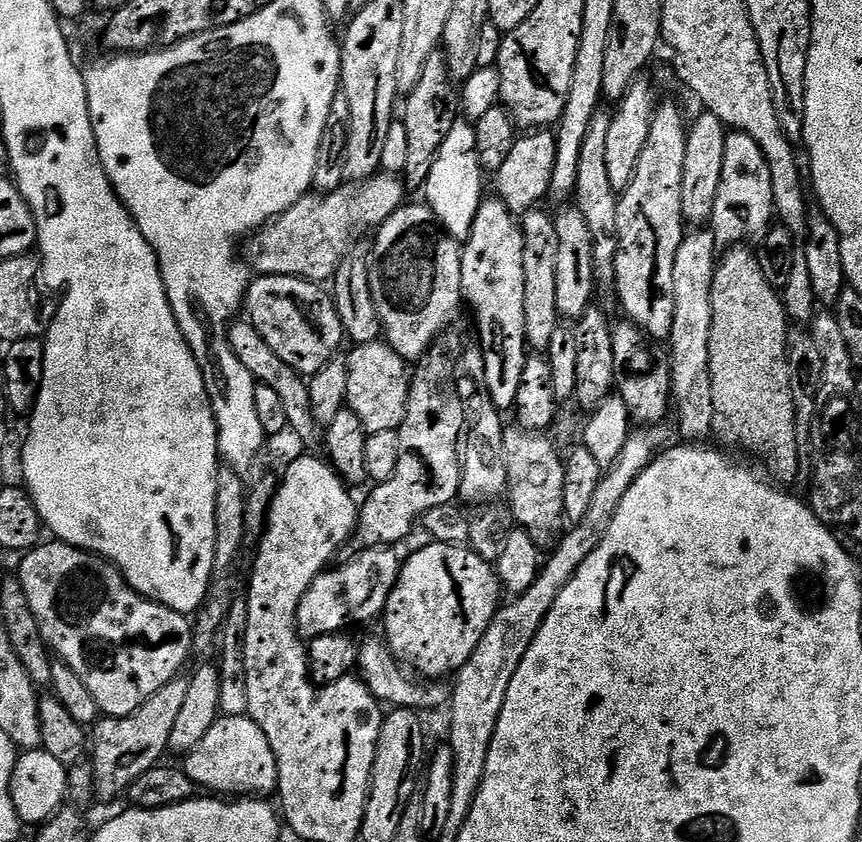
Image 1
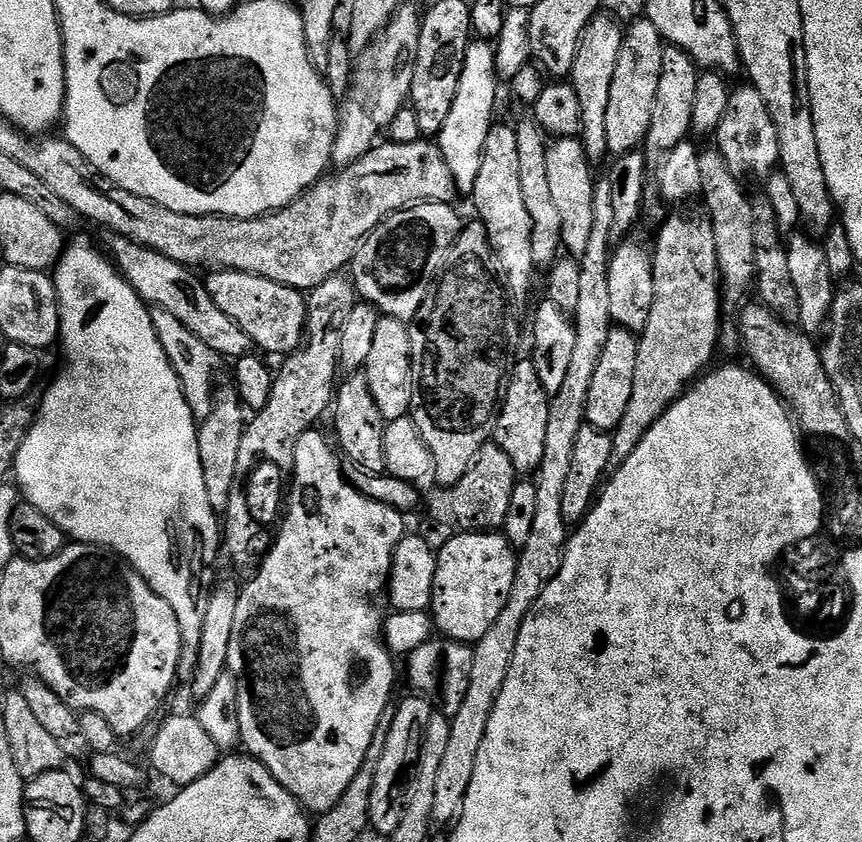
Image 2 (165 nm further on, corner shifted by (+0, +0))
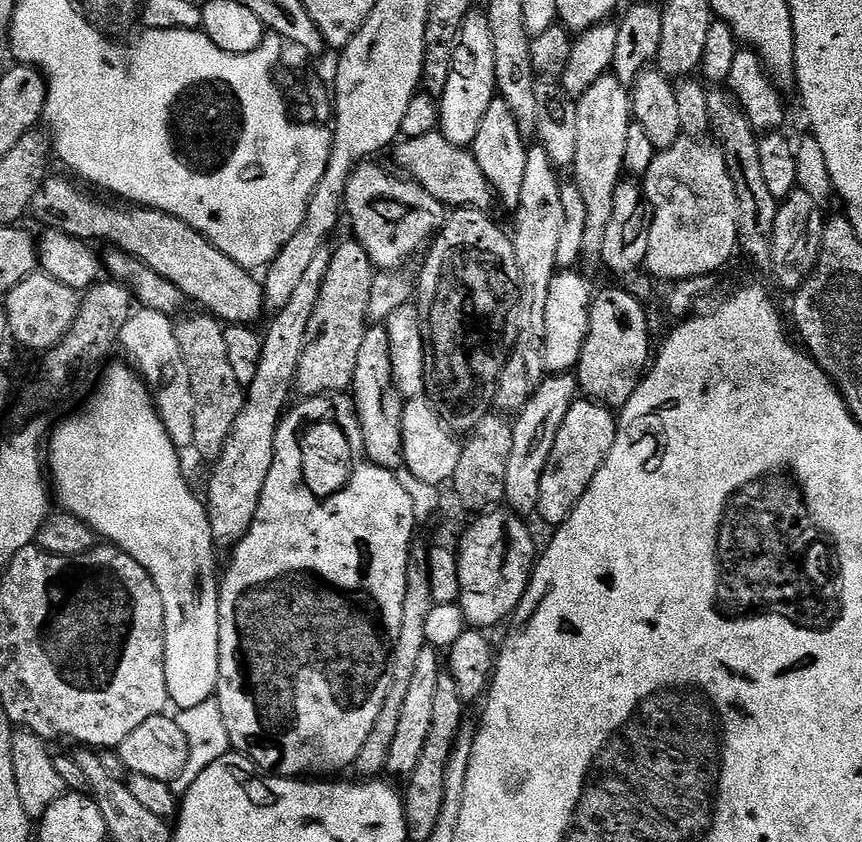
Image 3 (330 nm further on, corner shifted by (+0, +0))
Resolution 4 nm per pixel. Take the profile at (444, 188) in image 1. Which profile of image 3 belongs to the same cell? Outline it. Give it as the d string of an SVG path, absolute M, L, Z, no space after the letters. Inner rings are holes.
M473 10L462 22L456 53L452 56L450 78L446 90L438 97L440 106L439 131L447 140L461 146L470 146L482 126L490 102L497 99L494 78L494 42L490 38L490 22L483 11Z

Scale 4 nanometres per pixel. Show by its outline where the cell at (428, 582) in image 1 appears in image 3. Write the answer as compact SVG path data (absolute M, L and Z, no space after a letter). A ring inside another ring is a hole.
M489 510L477 515L473 524L464 529L464 537L456 557L458 562L458 582L460 583L460 599L458 601L464 619L469 625L480 630L489 630L500 624L520 603L524 595L529 595L534 565L538 559L538 548L532 541L532 532L527 528L525 517L517 516L511 510Z

